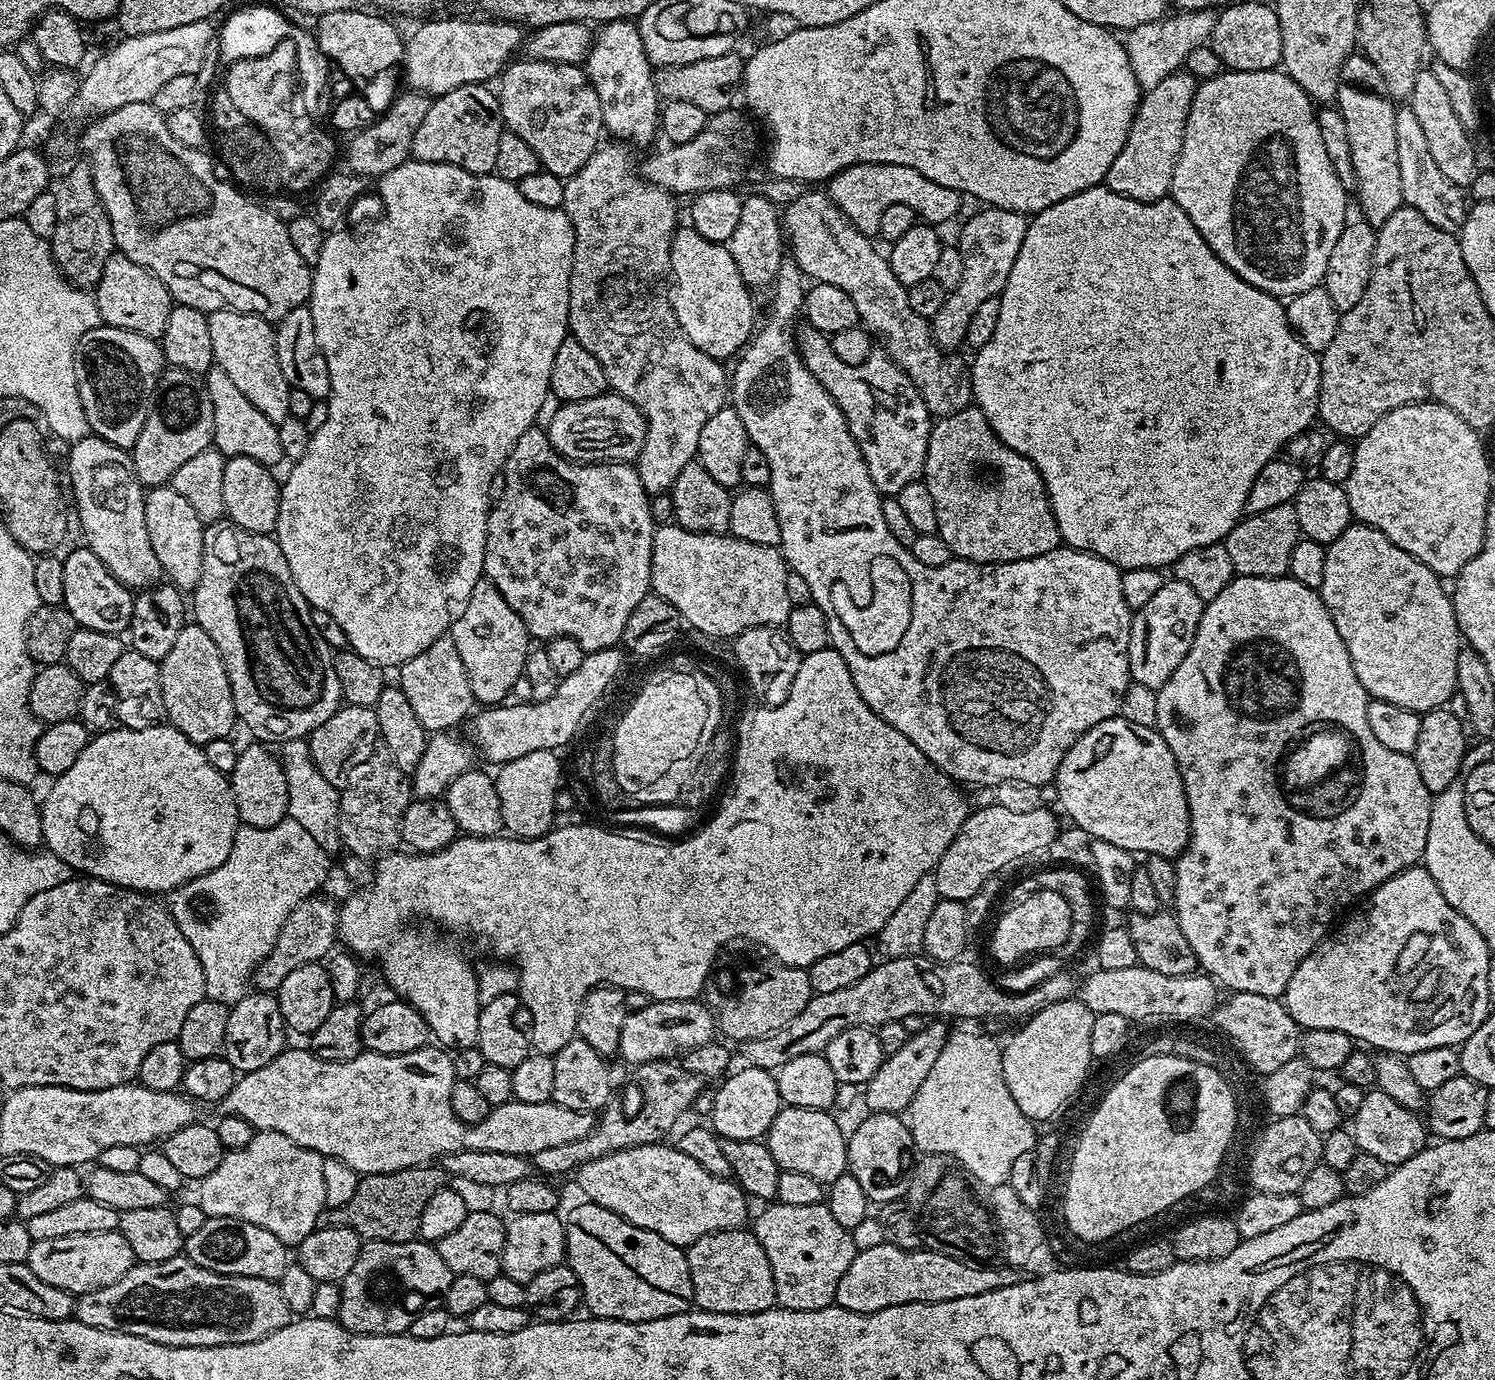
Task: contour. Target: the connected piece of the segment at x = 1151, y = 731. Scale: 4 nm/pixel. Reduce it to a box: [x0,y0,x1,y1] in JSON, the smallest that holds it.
[1054,714,1192,858]

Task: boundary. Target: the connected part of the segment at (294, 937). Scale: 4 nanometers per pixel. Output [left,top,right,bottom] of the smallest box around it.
[250,894,338,993]

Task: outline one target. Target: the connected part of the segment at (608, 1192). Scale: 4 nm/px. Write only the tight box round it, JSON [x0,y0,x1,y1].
[574,1142,749,1246]

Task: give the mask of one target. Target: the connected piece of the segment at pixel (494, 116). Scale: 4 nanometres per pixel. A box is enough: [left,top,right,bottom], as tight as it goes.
[412,84,502,176]

